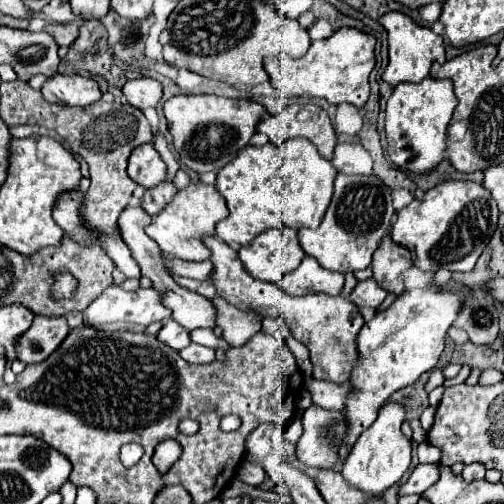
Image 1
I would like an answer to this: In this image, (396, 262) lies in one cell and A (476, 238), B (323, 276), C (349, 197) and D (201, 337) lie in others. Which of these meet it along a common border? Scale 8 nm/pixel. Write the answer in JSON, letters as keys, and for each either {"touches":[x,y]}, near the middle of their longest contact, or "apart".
{"A":{"touches":[403,247]},"B":"apart","C":{"touches":[376,249]},"D":"apart"}

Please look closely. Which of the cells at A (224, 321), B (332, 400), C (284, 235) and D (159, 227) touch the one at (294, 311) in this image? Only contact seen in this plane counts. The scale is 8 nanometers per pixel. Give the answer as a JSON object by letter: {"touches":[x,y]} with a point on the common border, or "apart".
{"A":{"touches":[238,307]},"B":{"touches":[329,380]},"C":{"touches":[252,275]},"D":{"touches":[206,247]}}

